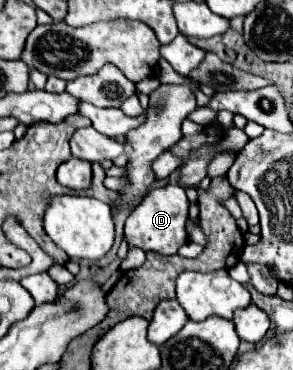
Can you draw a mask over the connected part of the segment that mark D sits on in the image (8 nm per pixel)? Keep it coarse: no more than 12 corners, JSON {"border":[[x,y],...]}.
{"border":[[180,184],[152,190],[124,234],[144,252],[176,254],[188,240]]}

